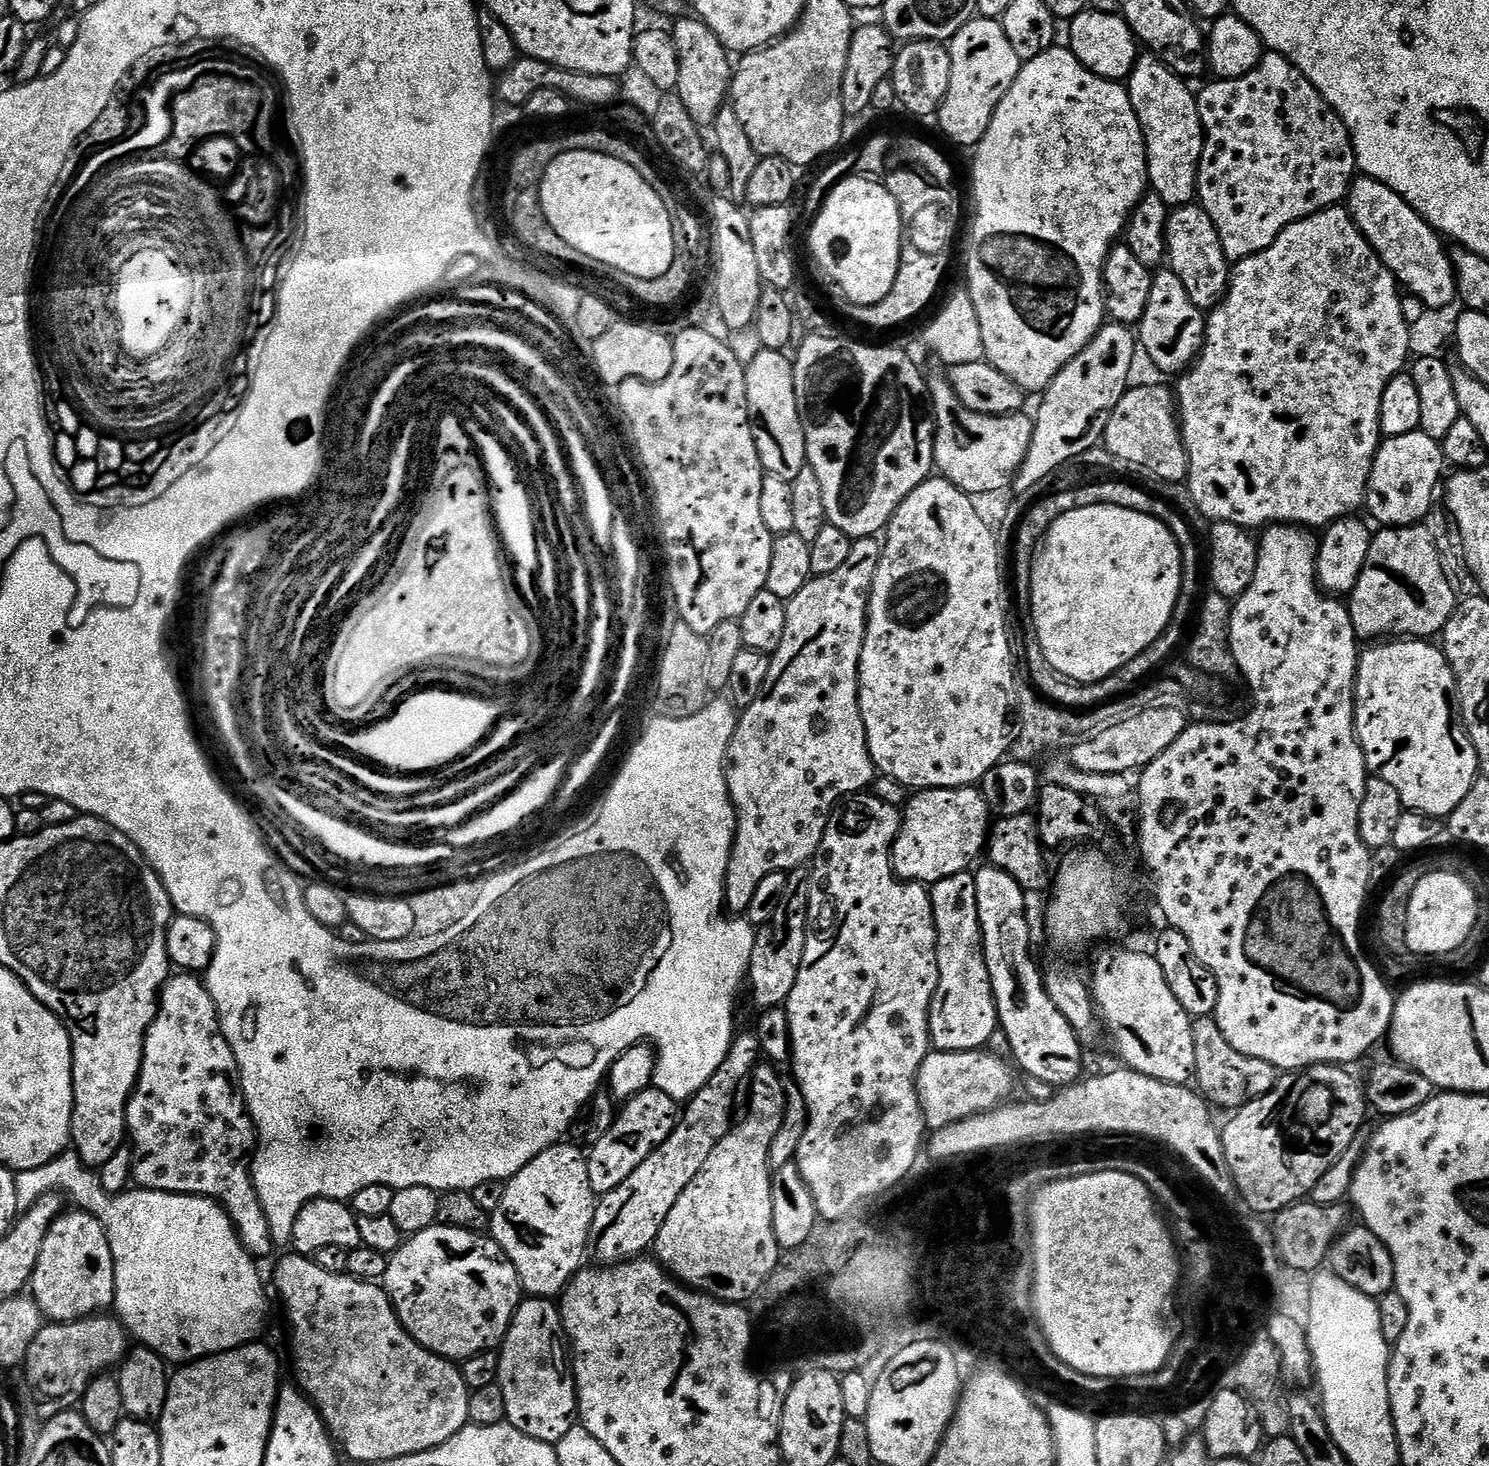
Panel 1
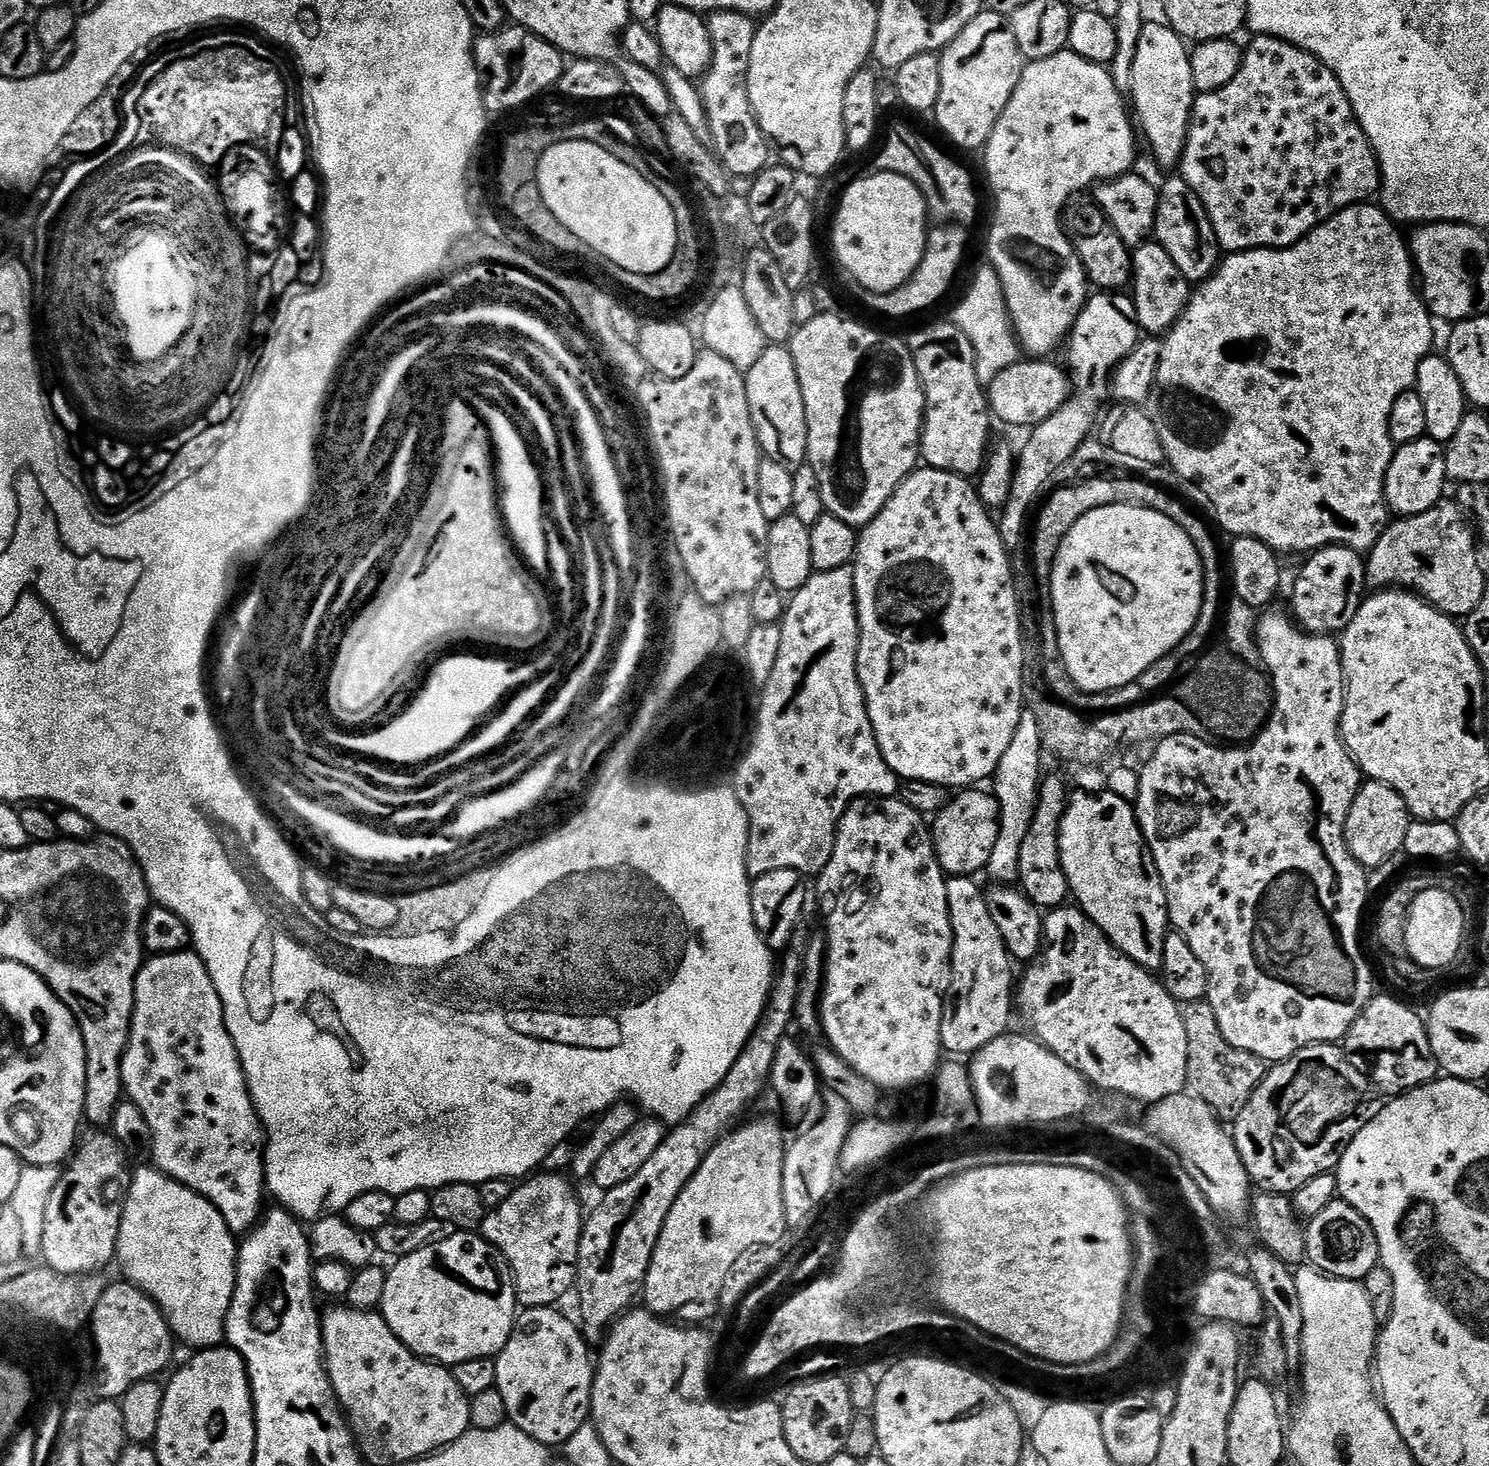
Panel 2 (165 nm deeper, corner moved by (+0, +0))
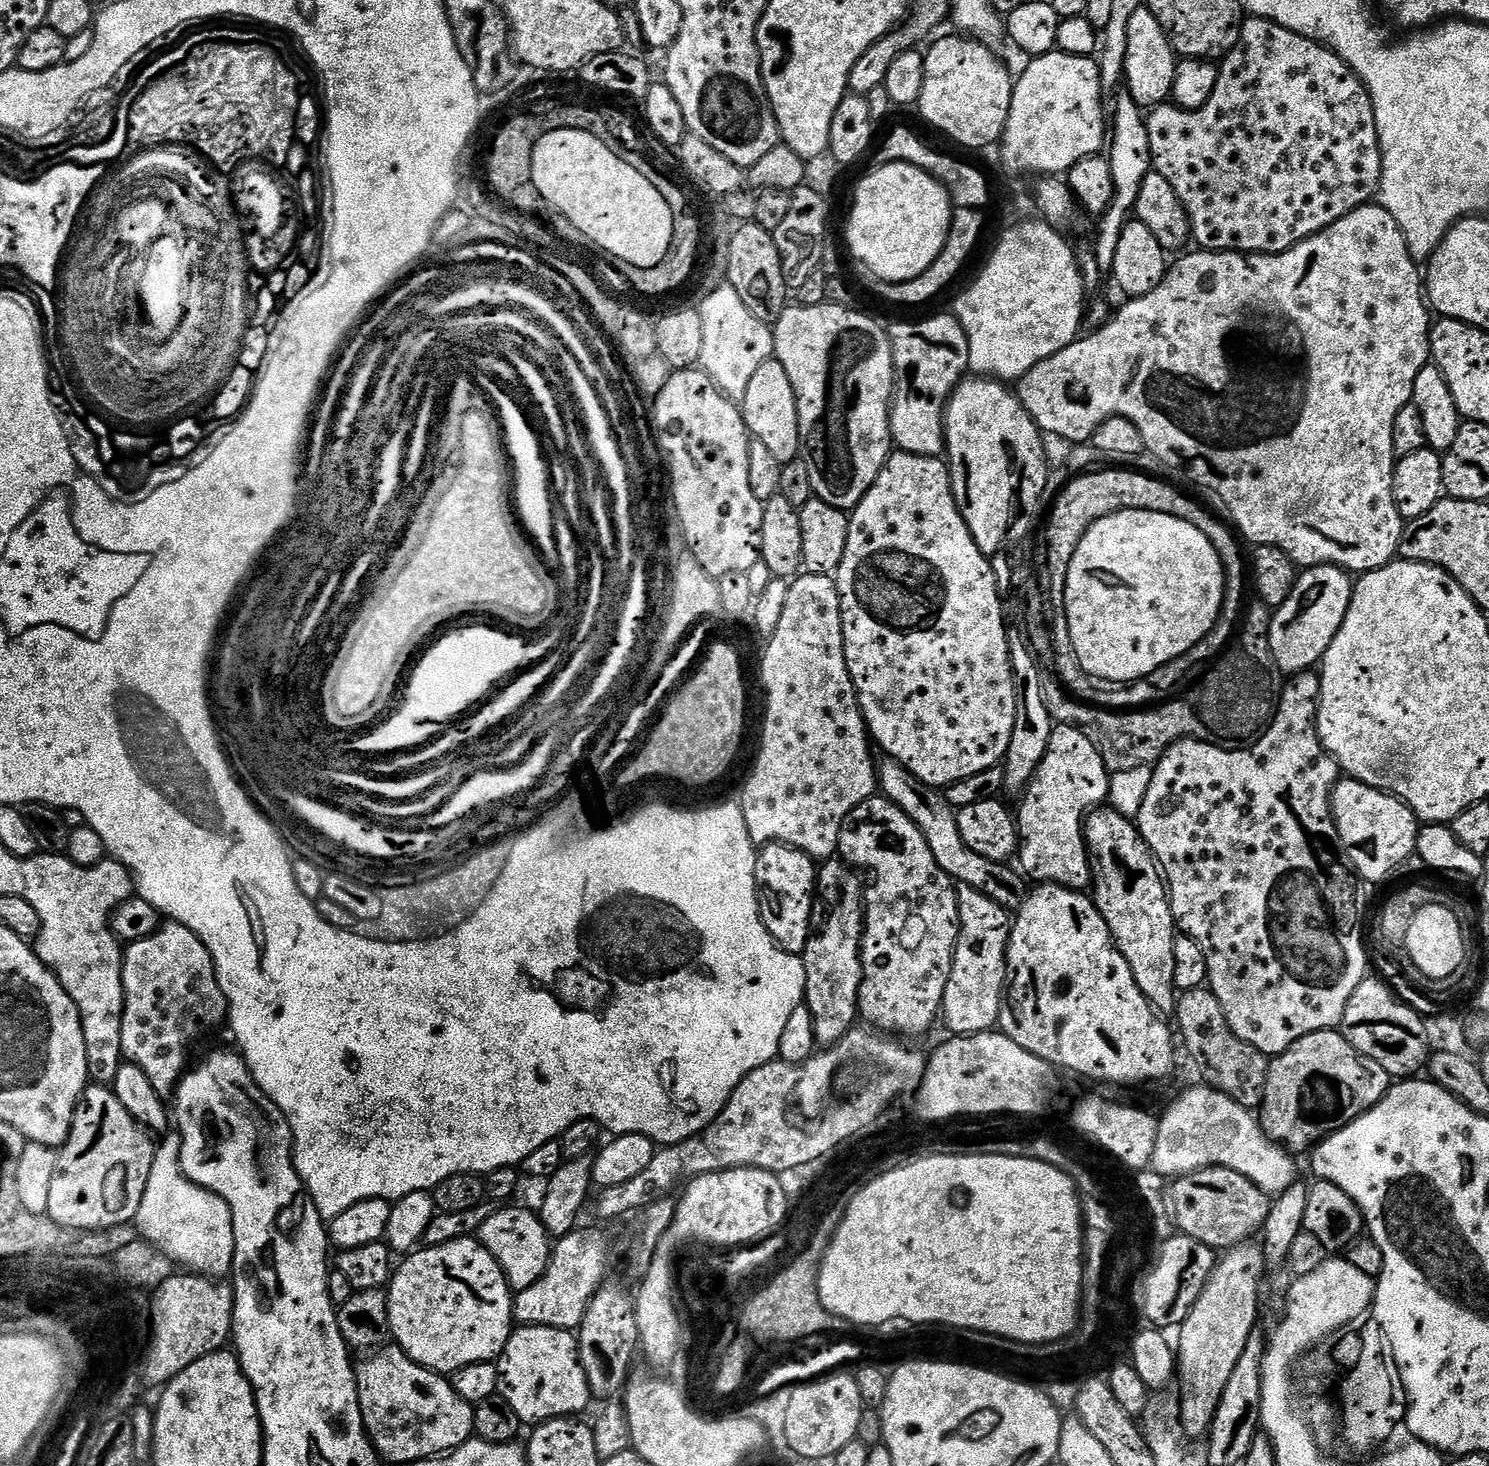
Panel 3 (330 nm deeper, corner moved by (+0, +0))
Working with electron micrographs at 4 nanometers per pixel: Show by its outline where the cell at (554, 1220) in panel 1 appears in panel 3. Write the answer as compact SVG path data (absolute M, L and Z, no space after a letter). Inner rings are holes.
M497 1207L492 1216L482 1222L478 1239L486 1246L486 1250L490 1250L490 1254L494 1254L498 1266L502 1266L509 1288L517 1293L534 1286L534 1282L542 1278L548 1269L548 1259L552 1257L554 1244L535 1211L527 1212L524 1208L512 1207Z

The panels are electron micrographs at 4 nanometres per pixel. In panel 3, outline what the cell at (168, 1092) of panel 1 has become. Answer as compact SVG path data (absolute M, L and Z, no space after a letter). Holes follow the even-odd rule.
M175 922L161 923L159 929L152 936L147 936L141 940L133 940L123 949L124 953L124 1013L122 1014L122 1050L124 1051L124 1060L127 1063L138 1066L139 1069L146 1074L146 1078L150 1078L151 1085L154 1090L162 1097L168 1098L175 1093L177 1084L184 1077L184 1073L189 1071L188 1064L188 1047L199 1038L203 1032L212 1032L221 1023L225 1023L228 1015L228 999L222 994L220 984L216 980L216 967L212 961L210 950L206 950L206 946L198 937L186 926Z

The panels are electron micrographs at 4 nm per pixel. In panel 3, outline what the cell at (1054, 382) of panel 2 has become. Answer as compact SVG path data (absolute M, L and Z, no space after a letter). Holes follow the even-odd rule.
M1369 202L1285 252L1245 254L1192 250L1184 255L1167 269L1161 284L1154 290L1141 297L1125 299L1125 304L1117 312L1115 309L1107 324L1099 325L1089 336L1081 335L1070 346L1038 362L1038 366L1020 377L1018 395L1032 421L1040 427L1041 433L1060 434L1080 446L1091 441L1102 422L1115 416L1130 418L1134 426L1138 426L1138 434L1142 434L1149 453L1153 452L1172 468L1188 472L1190 479L1220 495L1232 515L1235 531L1245 541L1248 539L1249 545L1273 544L1301 569L1335 564L1349 574L1363 574L1392 563L1400 551L1406 523L1394 502L1394 470L1398 459L1394 454L1394 418L1398 418L1398 410L1412 403L1414 378L1429 364L1432 350L1430 308L1426 303L1422 272L1410 258L1398 222L1390 218L1379 202Z

